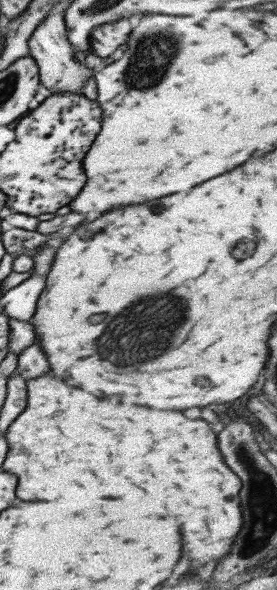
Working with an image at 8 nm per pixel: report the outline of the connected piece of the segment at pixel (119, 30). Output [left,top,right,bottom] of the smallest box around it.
[91,18,130,57]

